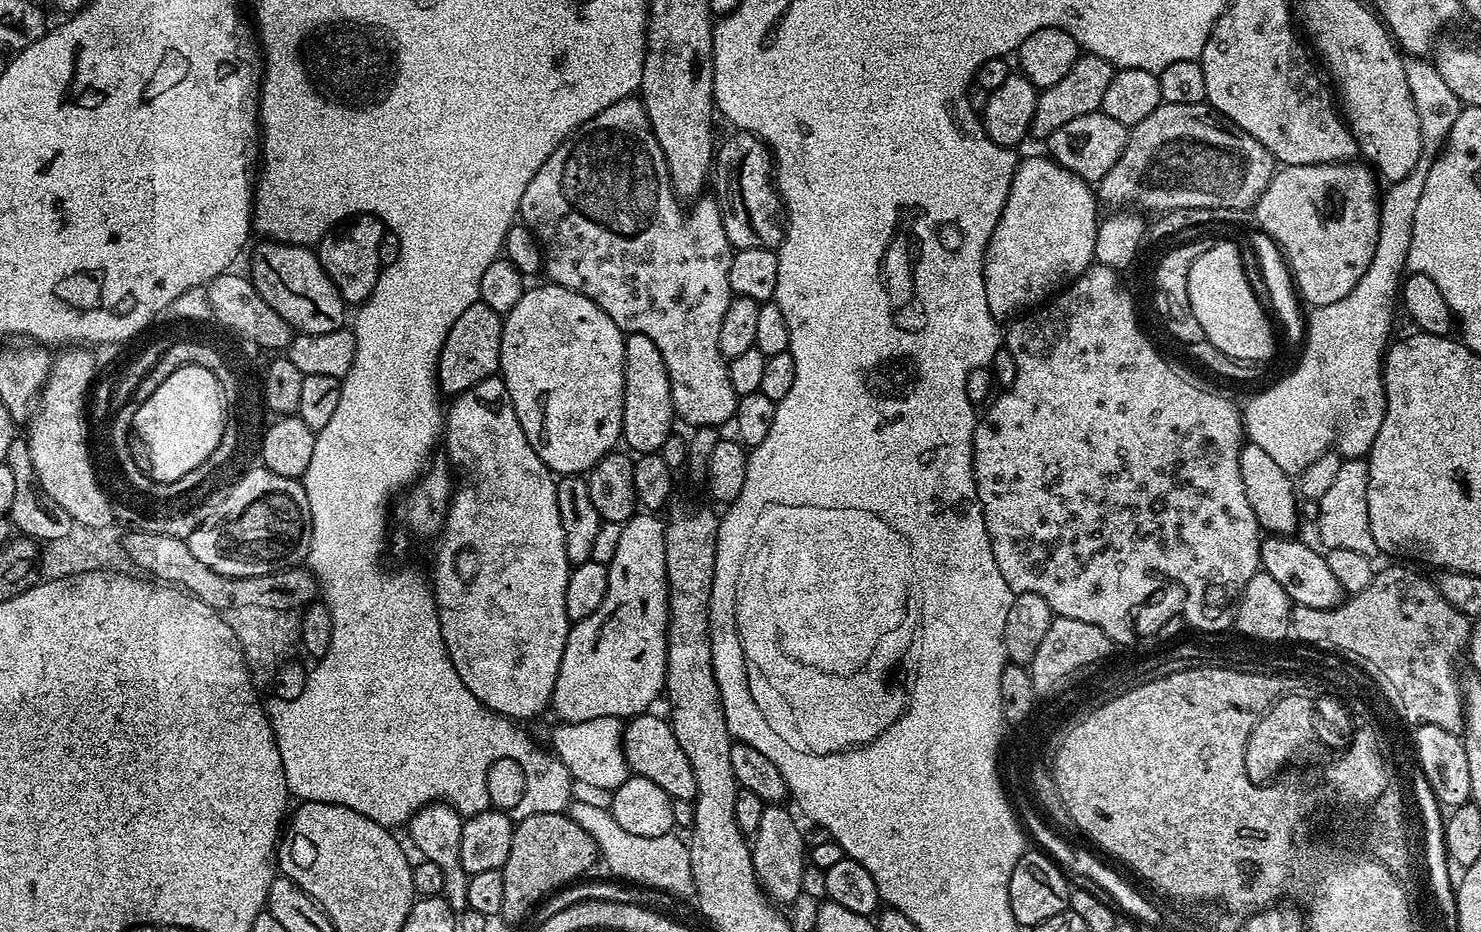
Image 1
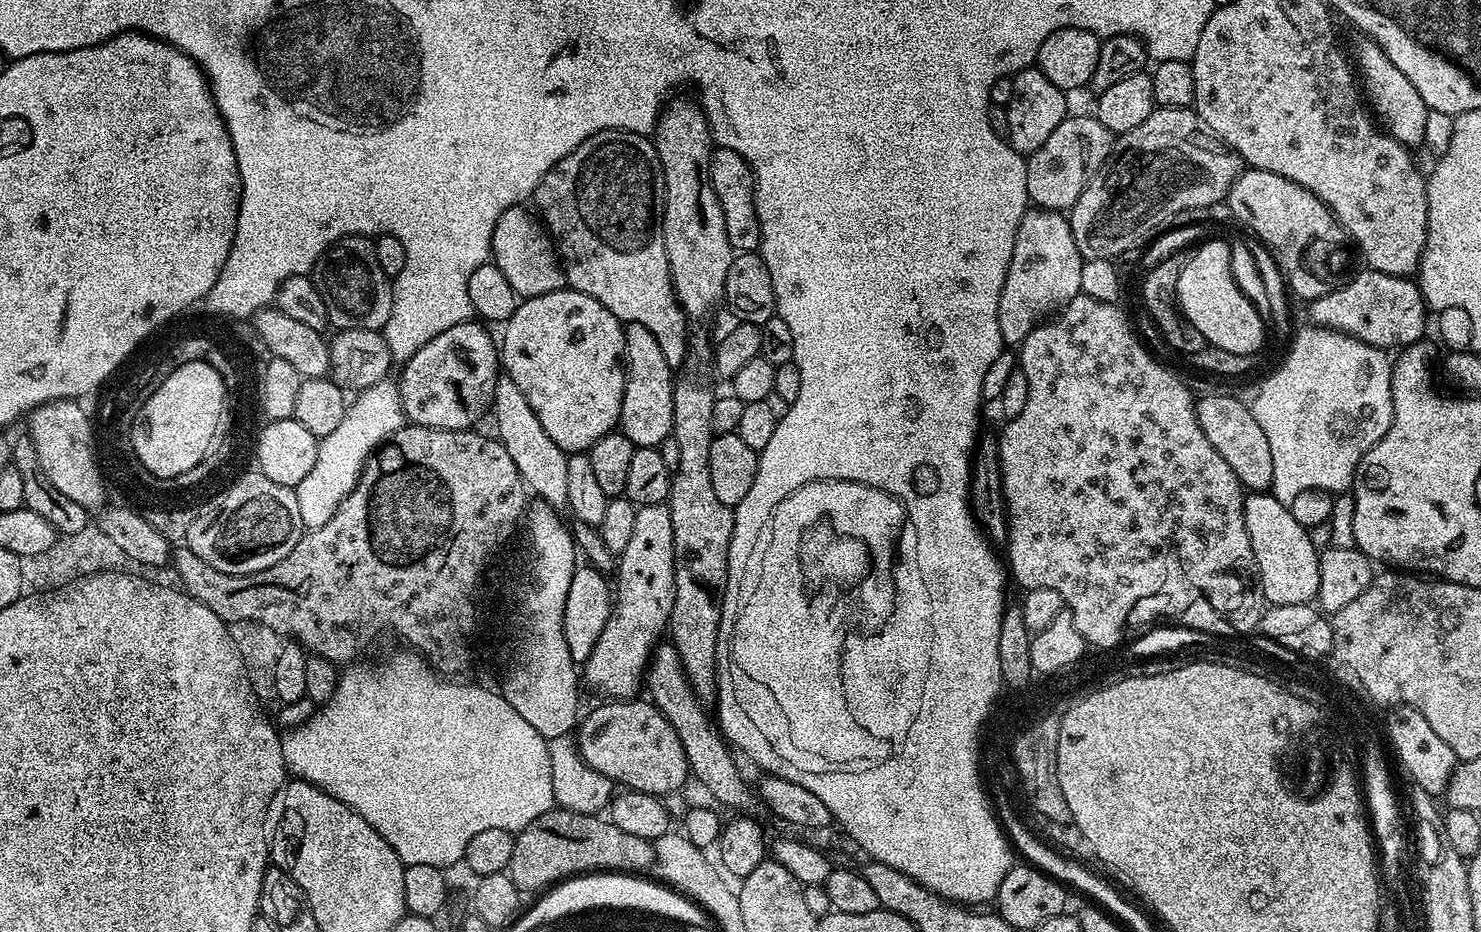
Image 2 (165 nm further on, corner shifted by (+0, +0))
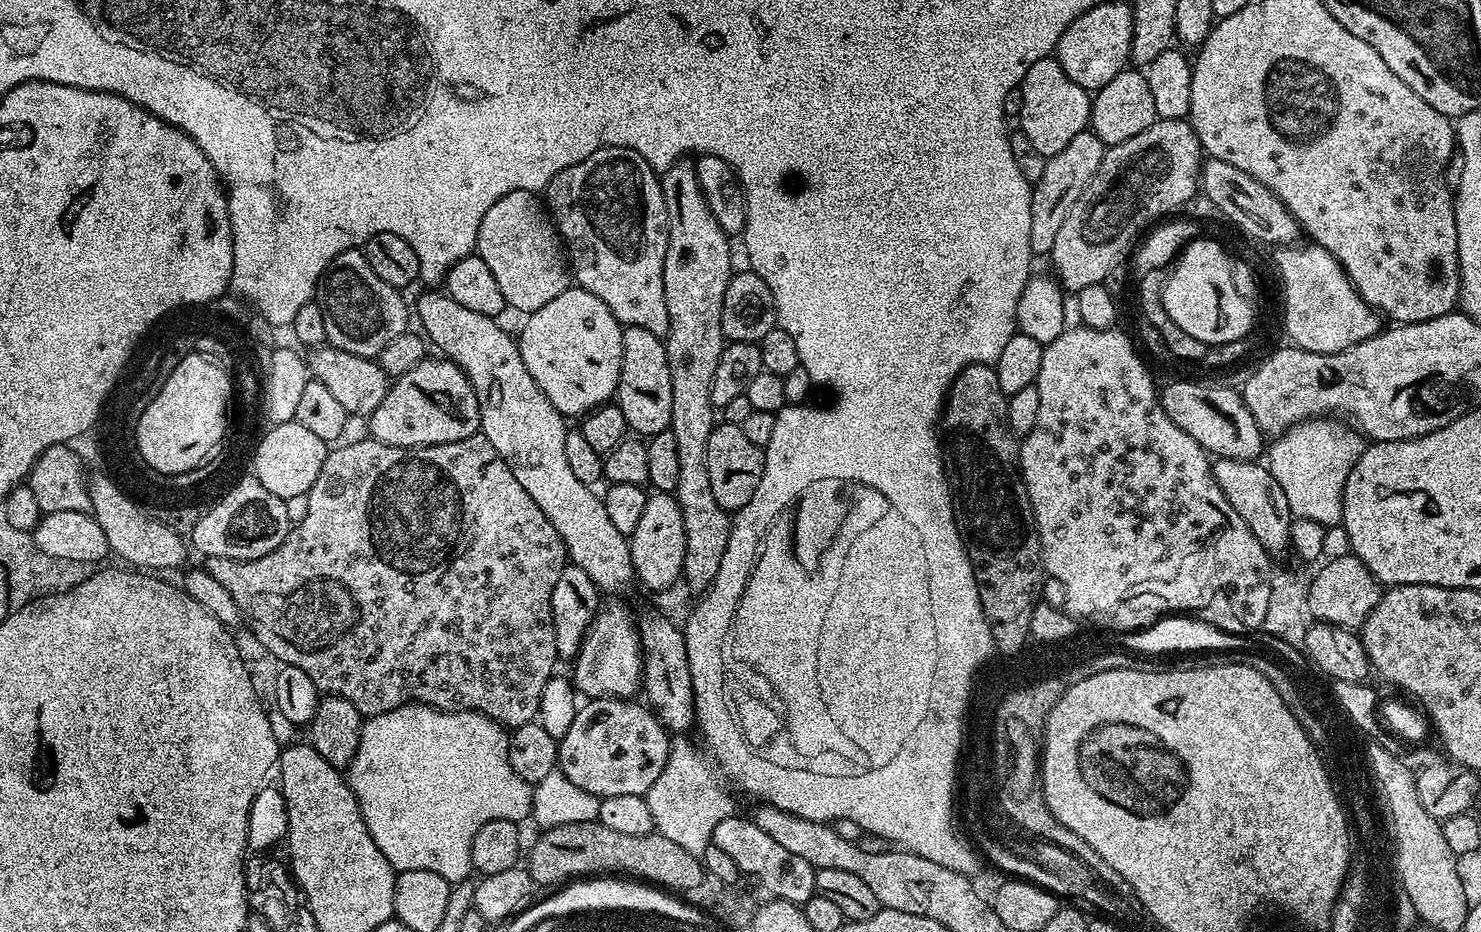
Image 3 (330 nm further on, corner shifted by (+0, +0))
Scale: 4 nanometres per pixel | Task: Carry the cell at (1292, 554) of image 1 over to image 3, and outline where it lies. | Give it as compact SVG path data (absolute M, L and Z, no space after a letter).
M1217 459L1212 465L1212 473L1218 482L1218 490L1226 494L1226 502L1230 502L1230 506L1234 506L1234 511L1238 513L1238 518L1250 526L1254 538L1262 542L1269 557L1277 558L1284 551L1287 553L1294 517L1286 502L1286 494L1282 494L1282 486L1278 486L1272 471L1260 462Z

